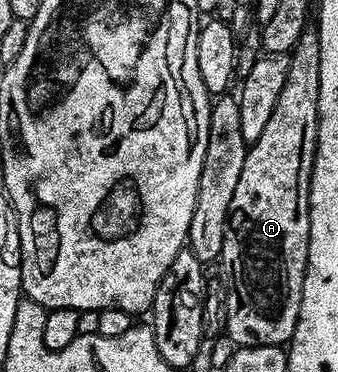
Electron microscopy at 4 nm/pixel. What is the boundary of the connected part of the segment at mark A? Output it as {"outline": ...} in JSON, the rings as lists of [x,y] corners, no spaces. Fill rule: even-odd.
{"outline":[[[308,29],[301,33],[297,45],[289,52],[289,74],[285,77],[285,85],[281,85],[281,97],[277,97],[277,105],[273,105],[273,113],[269,113],[269,122],[257,137],[255,143],[250,144],[245,157],[245,166],[241,169],[241,177],[237,181],[237,190],[233,193],[233,201],[229,201],[227,214],[227,228],[223,242],[221,263],[231,270],[231,283],[225,287],[225,302],[227,304],[226,335],[239,347],[283,347],[290,344],[297,317],[301,309],[301,293],[307,272],[307,254],[309,253],[309,193],[311,192],[311,170],[315,164],[315,142],[319,139],[319,94],[321,93],[321,45],[319,44],[318,30]]]}

